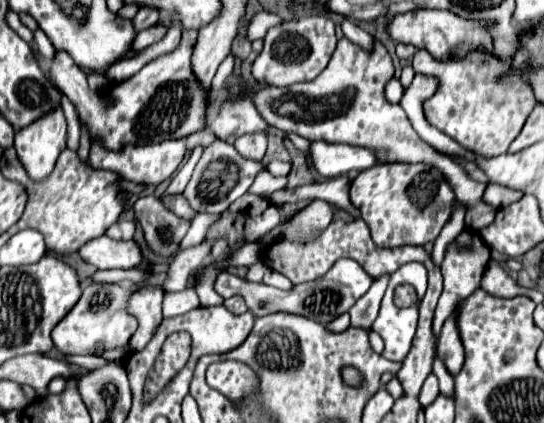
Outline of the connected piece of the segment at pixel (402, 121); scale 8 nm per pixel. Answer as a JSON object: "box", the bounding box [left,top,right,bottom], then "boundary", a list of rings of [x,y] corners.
{"box":[226,38,498,230],"boundary":[[[342,38],[334,50],[334,56],[330,58],[330,64],[328,68],[322,72],[322,76],[318,76],[318,80],[312,80],[312,82],[306,82],[306,84],[292,84],[292,86],[286,86],[286,88],[274,88],[274,86],[264,86],[260,92],[252,92],[250,86],[246,84],[244,78],[234,78],[230,76],[226,80],[226,88],[230,90],[230,94],[236,94],[238,90],[238,84],[242,84],[250,96],[252,96],[252,102],[254,106],[258,108],[260,116],[274,128],[282,130],[282,132],[294,132],[298,136],[304,136],[308,140],[326,140],[328,144],[352,144],[352,146],[366,146],[370,150],[376,150],[378,154],[378,160],[380,162],[430,162],[434,164],[436,168],[442,170],[442,174],[448,178],[454,194],[456,194],[456,200],[460,204],[464,204],[467,208],[466,211],[466,226],[468,228],[474,228],[474,230],[480,230],[484,228],[486,224],[491,224],[494,221],[494,216],[498,211],[498,208],[494,208],[487,205],[482,201],[482,194],[487,187],[482,182],[474,182],[468,178],[468,174],[456,164],[450,160],[450,156],[434,150],[430,144],[426,144],[424,140],[420,140],[420,136],[412,130],[404,110],[396,104],[388,104],[386,98],[384,98],[384,86],[386,82],[394,76],[394,66],[390,62],[390,56],[386,52],[386,48],[380,44],[380,42],[374,42],[374,52],[372,54],[366,54],[362,48],[358,48],[356,44],[352,44],[348,38]]]}

